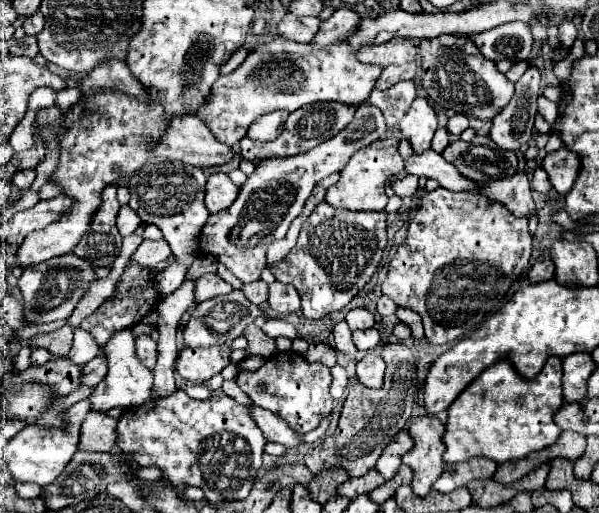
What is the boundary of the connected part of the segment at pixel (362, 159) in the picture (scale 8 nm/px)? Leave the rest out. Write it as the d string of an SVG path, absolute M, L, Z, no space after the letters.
M389 137L375 141L373 145L355 153L341 171L339 181L327 189L325 201L333 207L343 207L351 211L385 211L389 201L389 197L385 195L385 179L387 175L399 173L405 167L405 161L401 159L397 147L399 147L399 139Z

